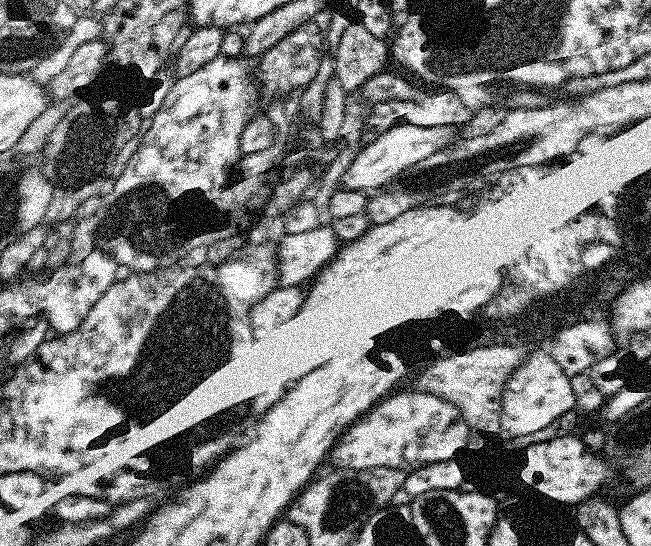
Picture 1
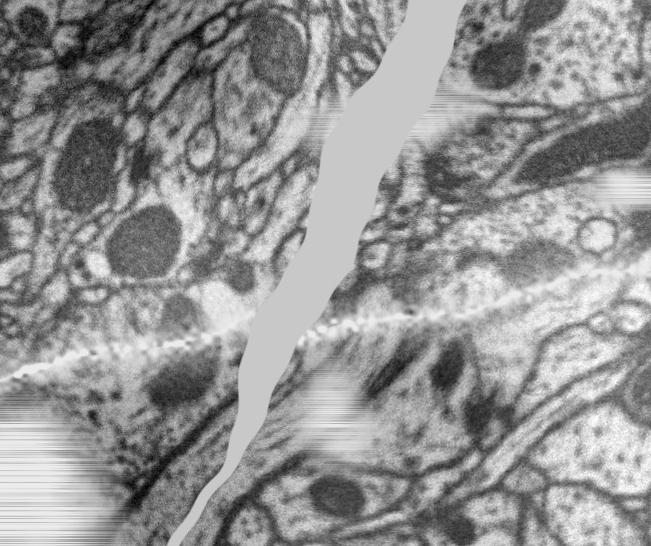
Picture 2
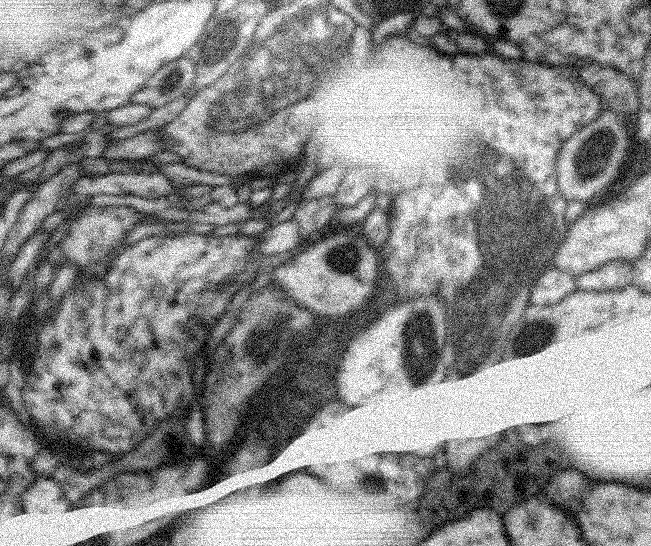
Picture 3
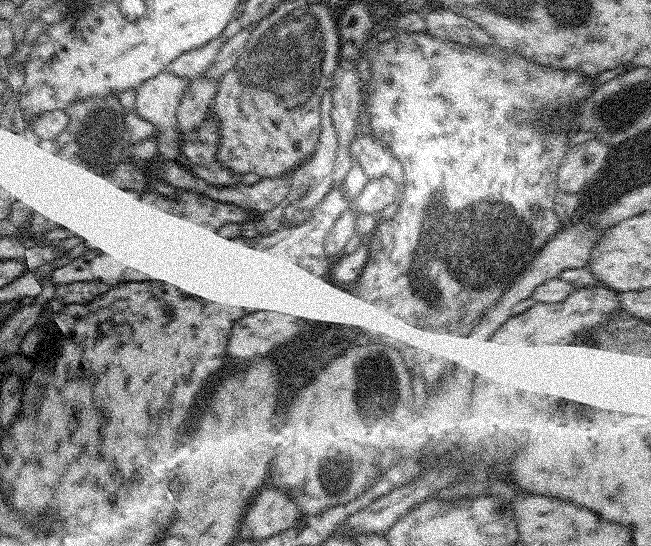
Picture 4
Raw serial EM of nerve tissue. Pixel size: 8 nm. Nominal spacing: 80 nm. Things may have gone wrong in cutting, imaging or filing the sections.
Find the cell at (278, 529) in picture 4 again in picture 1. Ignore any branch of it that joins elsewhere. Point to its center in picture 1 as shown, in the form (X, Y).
(286, 545)

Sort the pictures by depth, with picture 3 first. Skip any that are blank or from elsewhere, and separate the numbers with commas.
3, 4, 2, 1

